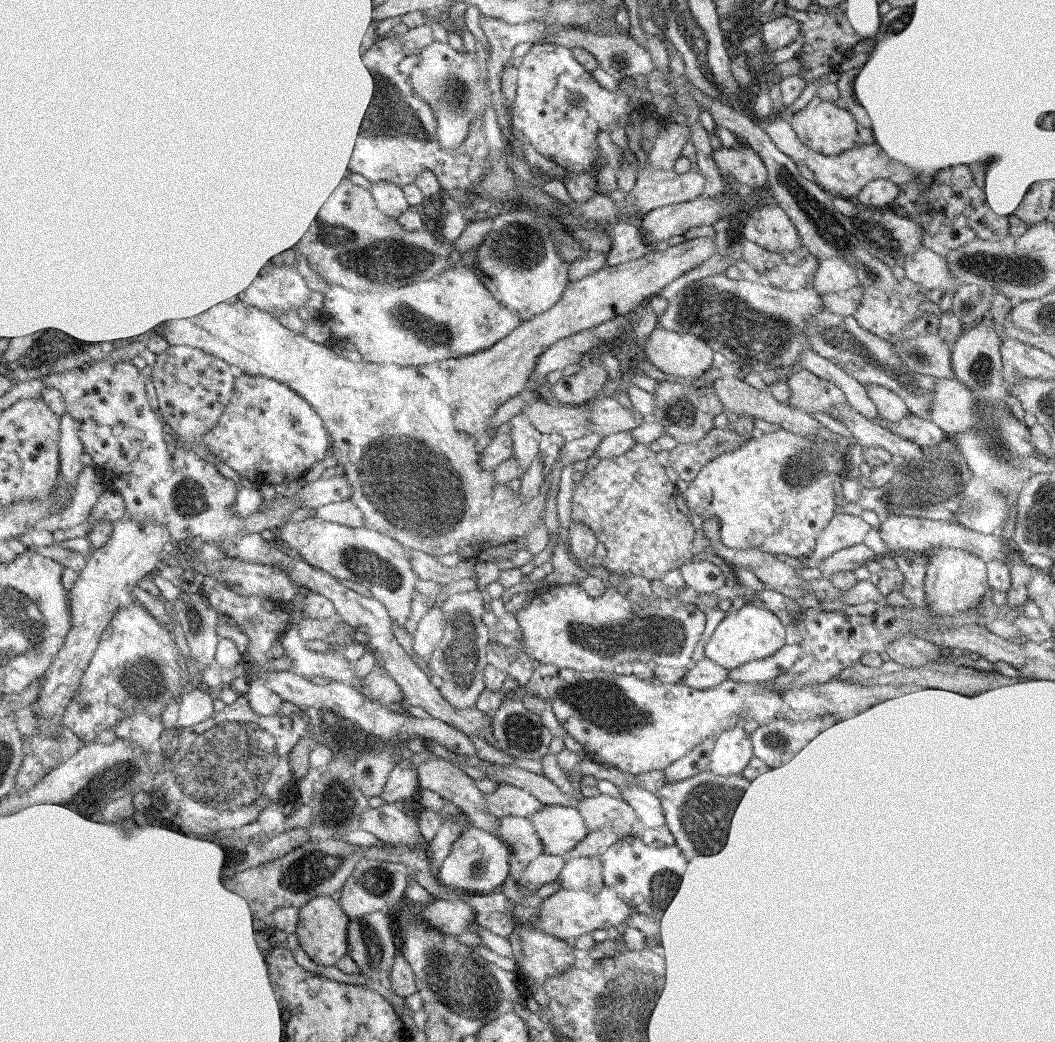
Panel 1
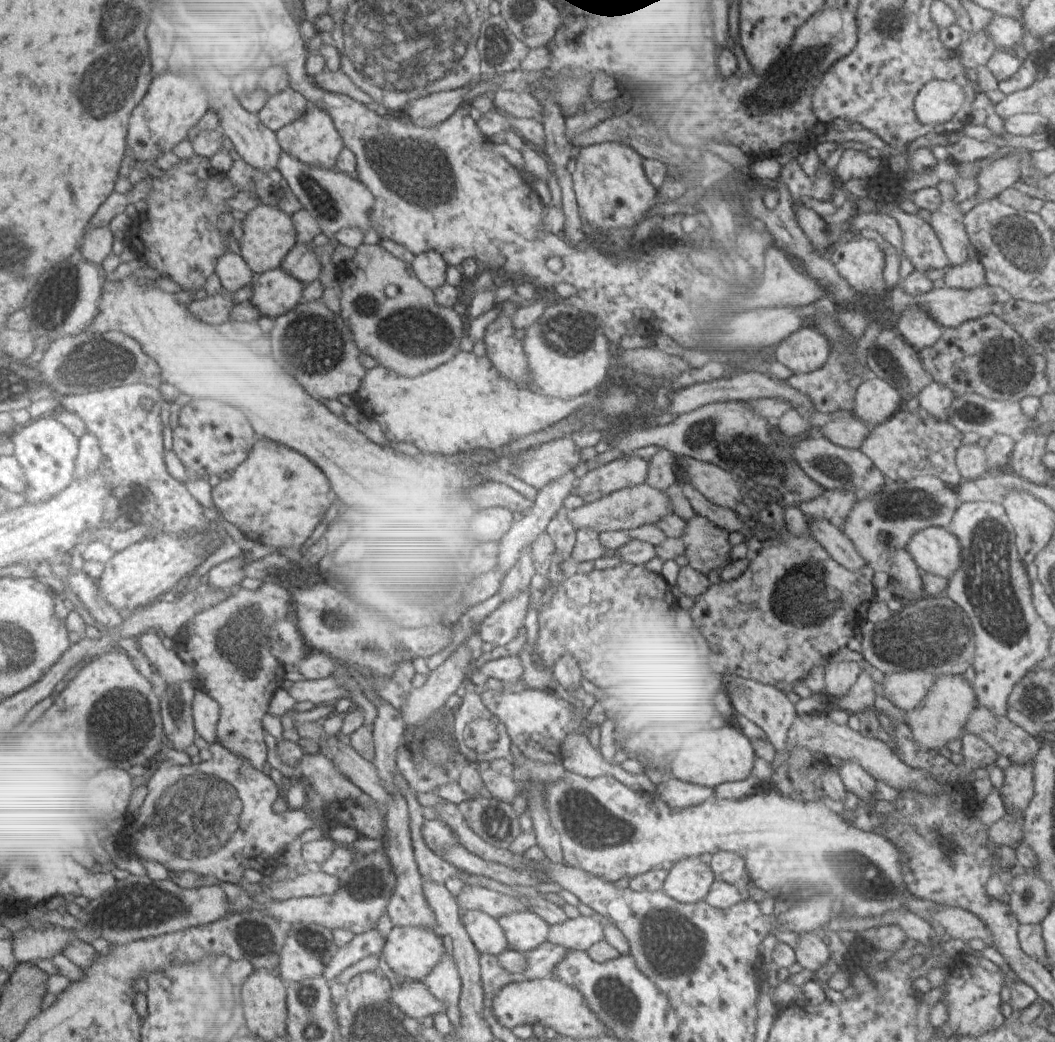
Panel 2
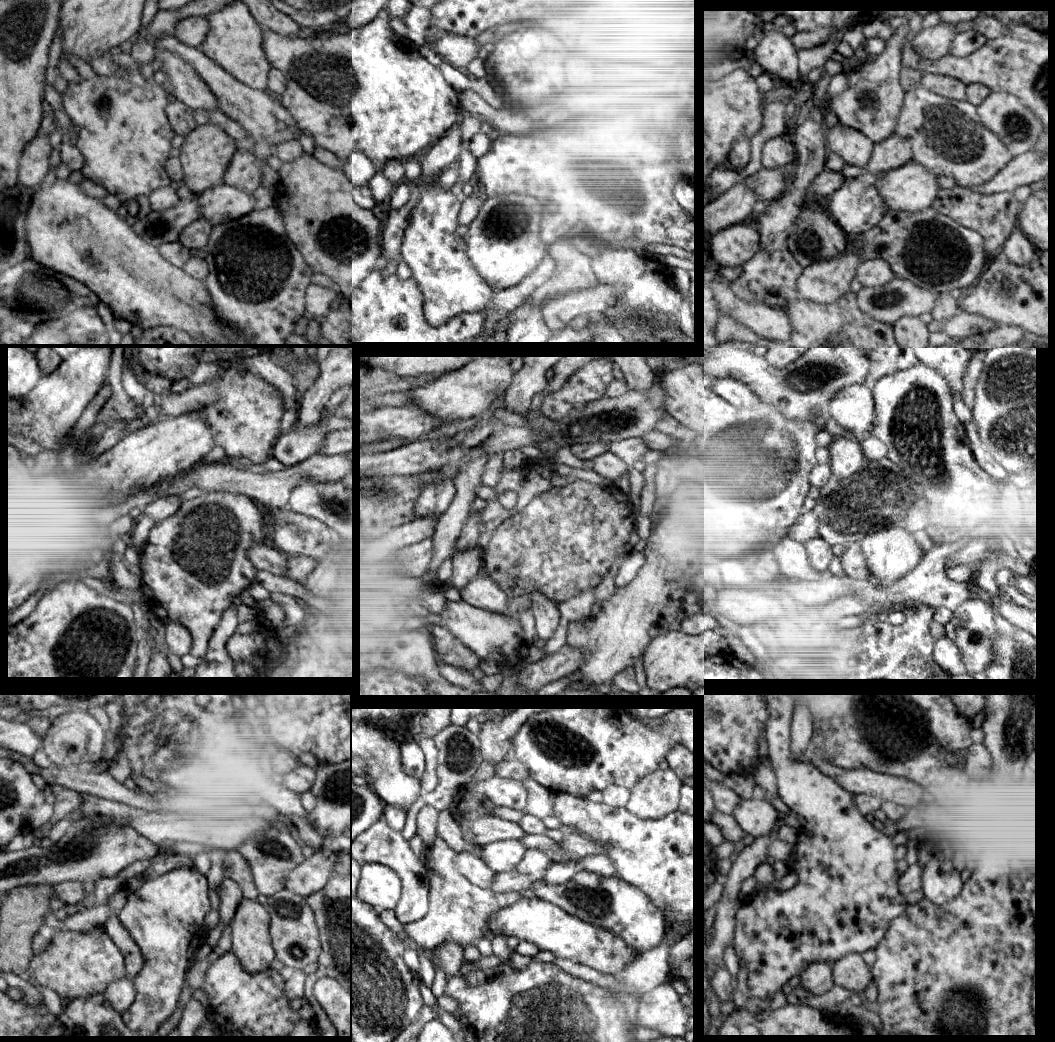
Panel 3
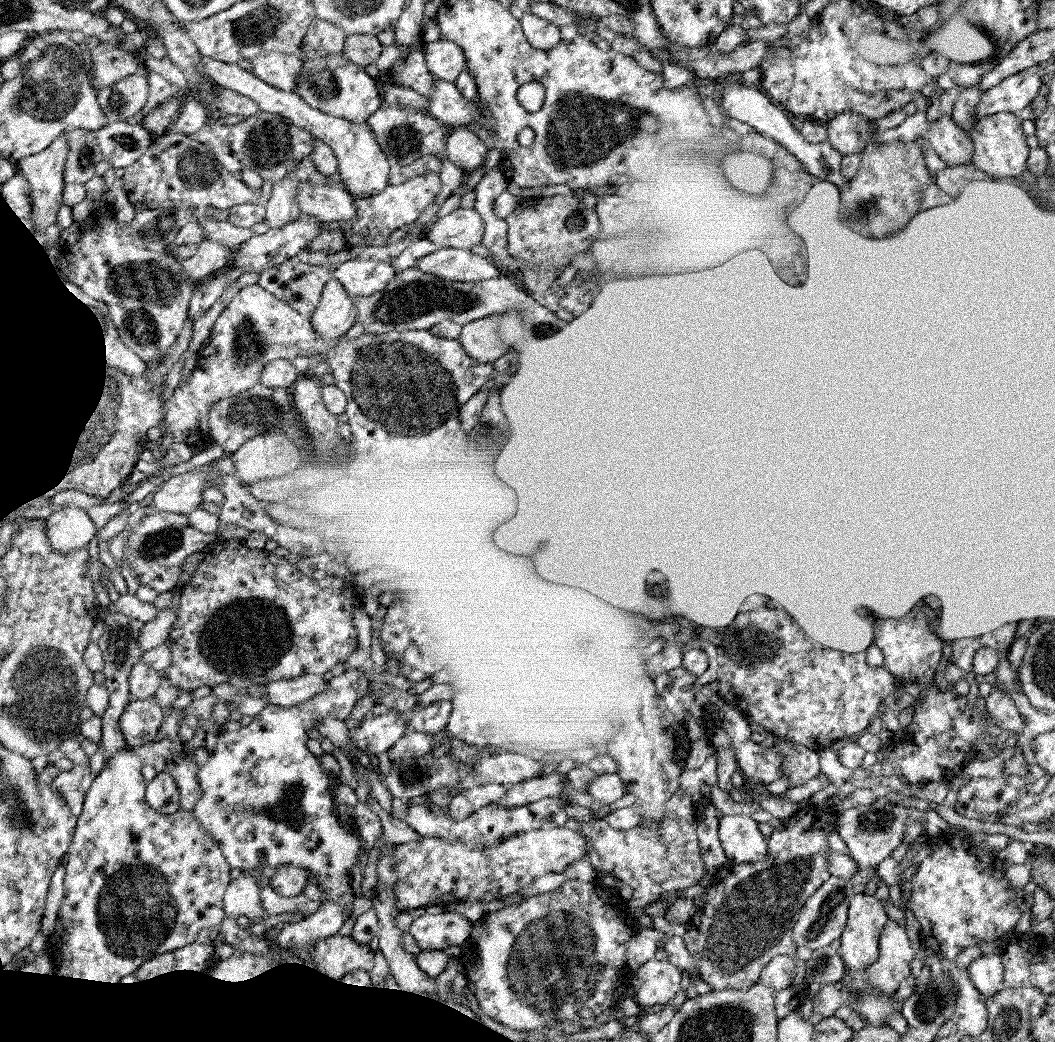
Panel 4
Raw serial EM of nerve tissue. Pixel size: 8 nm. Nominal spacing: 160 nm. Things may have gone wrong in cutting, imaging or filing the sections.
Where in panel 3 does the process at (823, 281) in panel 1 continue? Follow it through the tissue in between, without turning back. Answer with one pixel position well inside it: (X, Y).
(822, 283)

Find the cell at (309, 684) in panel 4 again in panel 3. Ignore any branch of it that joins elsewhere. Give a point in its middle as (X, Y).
(887, 788)

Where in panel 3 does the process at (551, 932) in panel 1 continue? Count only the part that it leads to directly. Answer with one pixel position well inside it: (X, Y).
(529, 920)

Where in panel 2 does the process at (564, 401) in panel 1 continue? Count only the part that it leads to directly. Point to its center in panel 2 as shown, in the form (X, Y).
(628, 472)

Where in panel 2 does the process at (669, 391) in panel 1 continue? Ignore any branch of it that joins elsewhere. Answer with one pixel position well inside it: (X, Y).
(707, 548)

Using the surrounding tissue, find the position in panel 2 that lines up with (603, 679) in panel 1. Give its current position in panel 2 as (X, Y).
(575, 782)

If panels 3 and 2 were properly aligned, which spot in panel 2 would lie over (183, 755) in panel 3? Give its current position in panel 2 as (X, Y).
(212, 832)

